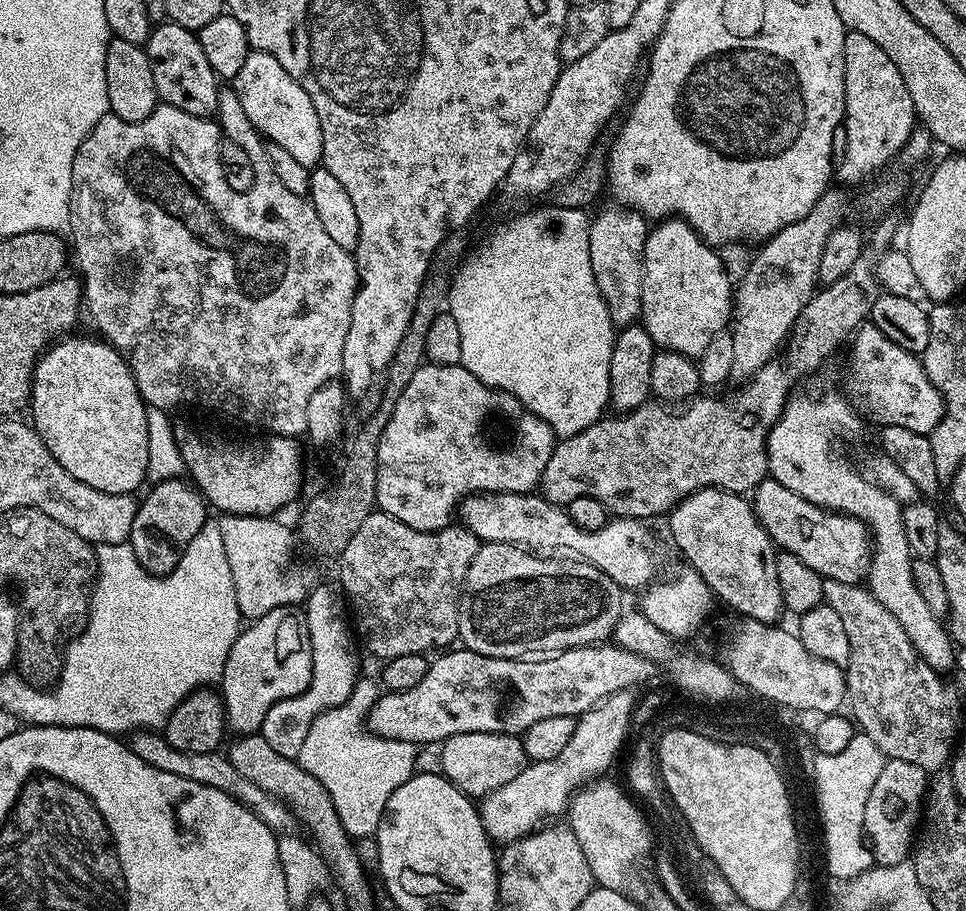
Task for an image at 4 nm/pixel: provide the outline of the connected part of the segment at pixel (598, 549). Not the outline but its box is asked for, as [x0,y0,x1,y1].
[458,492,656,590]

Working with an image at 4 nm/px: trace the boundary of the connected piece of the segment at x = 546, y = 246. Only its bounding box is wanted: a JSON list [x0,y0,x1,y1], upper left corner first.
[446,206,618,438]

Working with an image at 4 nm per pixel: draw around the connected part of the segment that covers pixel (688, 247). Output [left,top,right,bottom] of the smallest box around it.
[640,218,734,358]

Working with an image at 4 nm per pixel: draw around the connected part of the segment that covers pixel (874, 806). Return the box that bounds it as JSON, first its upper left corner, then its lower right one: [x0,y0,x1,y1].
[864,759,929,865]

